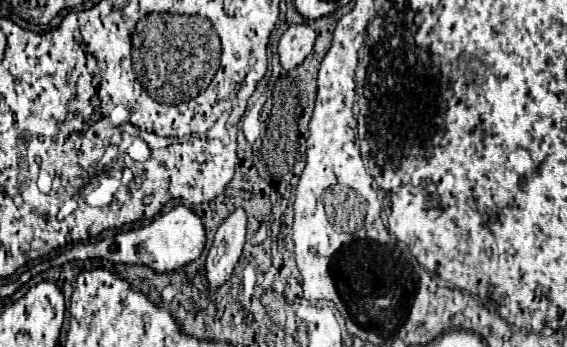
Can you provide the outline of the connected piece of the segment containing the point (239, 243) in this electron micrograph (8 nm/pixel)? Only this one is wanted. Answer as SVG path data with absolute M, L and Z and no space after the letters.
M243 209L233 211L217 229L205 263L205 275L211 291L217 291L231 277L245 245L245 231L247 215Z

